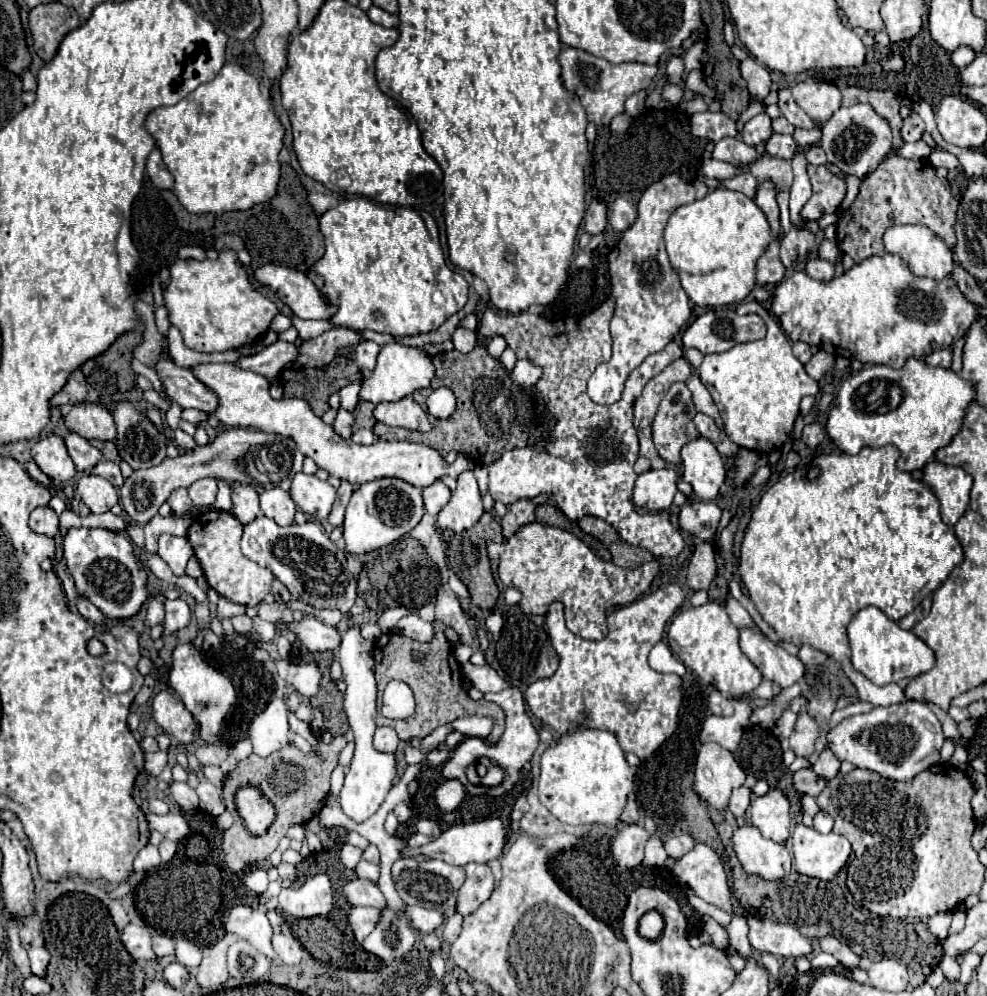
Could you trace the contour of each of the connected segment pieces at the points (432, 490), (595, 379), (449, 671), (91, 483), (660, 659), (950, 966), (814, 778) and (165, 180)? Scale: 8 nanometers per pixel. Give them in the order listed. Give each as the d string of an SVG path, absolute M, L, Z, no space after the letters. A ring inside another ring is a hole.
M439 480L437 484L431 484L429 488L423 490L423 502L425 502L425 510L431 514L431 516L437 516L441 512L443 506L447 506L451 498L451 490Z
M677 174L663 176L651 184L637 204L637 220L623 232L617 248L607 258L609 282L613 286L611 298L615 302L615 314L611 318L613 356L589 378L587 394L597 404L609 406L619 402L627 376L647 356L661 352L691 318L689 298L681 288L677 272L673 272L669 264L663 242L663 228L667 218L681 206L679 200L689 200L689 186Z
M435 620L433 626L435 626L435 638L429 644L419 644L401 634L383 634L381 640L377 640L377 644L375 644L373 658L375 658L375 678L377 678L379 690L383 690L383 684L387 684L391 680L403 680L413 690L415 702L417 702L415 714L409 720L389 722L389 726L399 734L401 740L415 740L415 738L421 740L421 738L429 736L437 726L447 724L449 720L453 722L457 718L479 714L479 710L481 710L481 716L495 718L495 728L487 738L487 742L495 744L501 738L501 732L505 726L501 708L497 708L497 704L491 704L487 700L473 702L467 692L461 692L461 666L457 664L457 660L451 652L451 646L443 634L445 624ZM413 652L423 652L423 660L417 662L413 658Z
M83 476L77 482L75 492L81 498L81 502L93 514L109 512L119 502L119 496L117 496L115 486L109 480L101 478L101 476Z
M659 642L651 654L649 654L649 664L657 672L673 672L677 676L685 676L685 666L681 660L677 660L671 650L667 648L665 642Z
M943 956L939 968L943 970L943 974L945 974L949 980L957 980L957 978L959 978L959 970L961 970L961 968L959 968L959 964L957 964L953 958Z
M811 768L799 770L793 774L793 782L799 794L809 794L809 796L819 796L825 788L825 780L821 776L817 776Z
M153 148L153 152L147 158L147 168L145 168L149 180L153 182L155 188L173 188L173 176L169 174L169 170L165 168L163 160L161 160L161 152L157 148Z

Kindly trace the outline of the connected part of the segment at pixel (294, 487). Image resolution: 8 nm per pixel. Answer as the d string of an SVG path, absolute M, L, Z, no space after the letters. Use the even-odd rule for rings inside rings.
M303 472L293 478L289 494L303 512L317 520L325 520L335 502L335 490L329 482L323 482L317 476L307 476Z

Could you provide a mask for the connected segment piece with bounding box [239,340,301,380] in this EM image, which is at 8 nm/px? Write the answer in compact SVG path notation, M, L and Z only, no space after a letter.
M277 340L275 344L271 344L263 352L241 358L239 364L243 368L249 368L249 370L253 370L257 374L267 376L269 380L275 380L279 376L281 368L287 366L287 364L291 364L291 362L295 362L299 354L301 354L301 350L299 350L297 344Z

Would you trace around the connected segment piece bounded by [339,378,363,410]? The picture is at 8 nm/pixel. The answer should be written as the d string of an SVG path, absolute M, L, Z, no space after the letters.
M363 378L357 380L357 382L353 382L351 386L347 386L347 392L339 392L339 396L341 396L341 406L343 406L343 408L347 408L347 410L353 410L353 408L355 408L355 404L357 404L357 394L359 394L359 390L361 390L361 384L363 384Z

